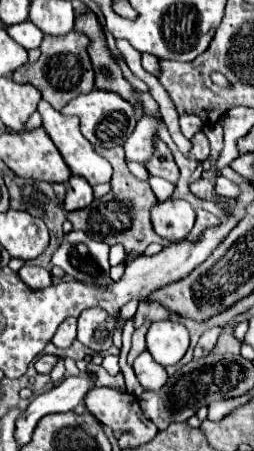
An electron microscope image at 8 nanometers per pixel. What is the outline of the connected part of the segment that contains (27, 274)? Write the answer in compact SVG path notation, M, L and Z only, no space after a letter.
M24 265L20 271L18 271L20 279L30 287L30 289L44 289L48 287L52 281L50 281L50 273L44 269L44 267L30 267L30 265Z

